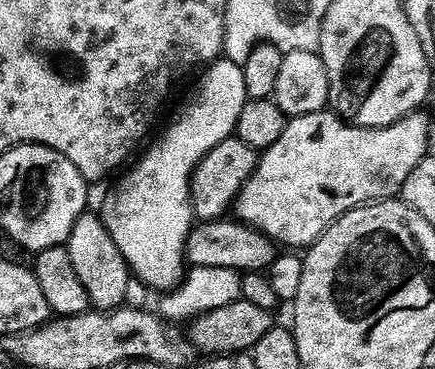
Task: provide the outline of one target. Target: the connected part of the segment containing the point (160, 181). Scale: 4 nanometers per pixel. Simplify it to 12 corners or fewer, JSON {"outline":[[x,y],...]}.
{"outline":[[220,55],[97,209],[127,268],[183,279],[191,173],[249,99]]}

